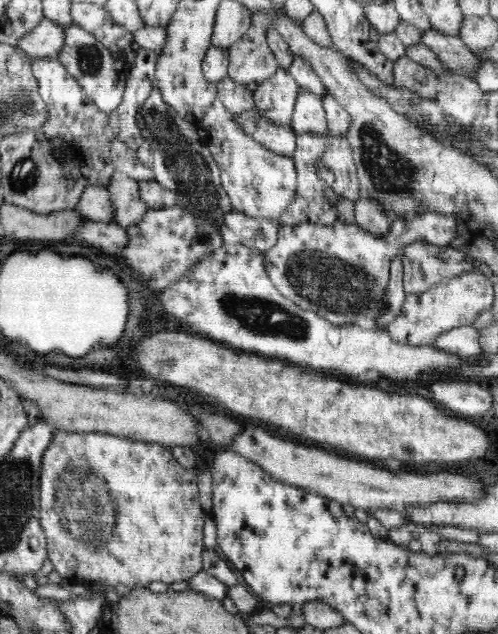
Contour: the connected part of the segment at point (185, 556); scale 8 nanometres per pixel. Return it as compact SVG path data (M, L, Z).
M56 430L54 437L43 453L39 480L40 523L46 534L48 559L51 560L53 568L65 579L82 584L107 582L119 589L128 589L135 586L147 587L151 582L164 582L170 585L180 580L189 580L203 569L202 556L205 550L203 526L205 526L207 513L201 506L195 473L179 463L171 449L159 444L131 441L96 431L93 433L67 433Z

